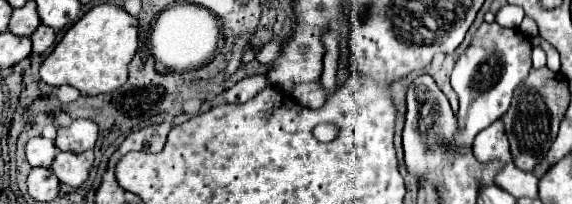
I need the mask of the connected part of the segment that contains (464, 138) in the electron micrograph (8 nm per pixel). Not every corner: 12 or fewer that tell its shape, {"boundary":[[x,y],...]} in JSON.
{"boundary":[[497,22],[457,60],[459,146],[499,120],[531,42]]}

